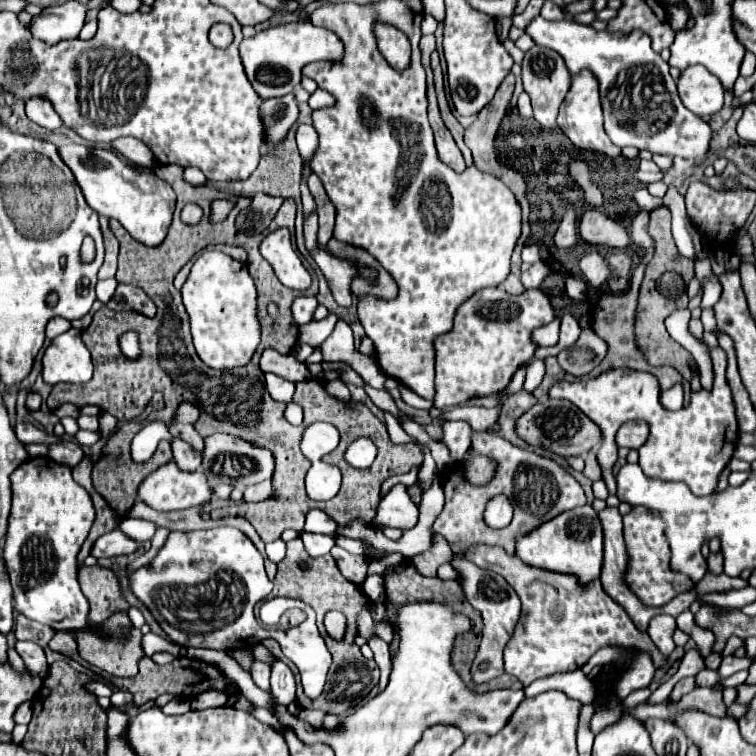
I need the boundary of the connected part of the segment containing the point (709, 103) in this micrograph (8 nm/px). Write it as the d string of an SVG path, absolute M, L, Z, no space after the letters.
M699 65L687 67L681 73L677 87L683 105L699 117L711 117L723 107L723 85Z

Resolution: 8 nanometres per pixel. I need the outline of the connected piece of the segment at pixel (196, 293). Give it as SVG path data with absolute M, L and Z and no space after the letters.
M205 251L193 263L181 295L191 317L193 345L207 367L235 369L253 357L261 331L257 323L257 289L245 263L221 251Z

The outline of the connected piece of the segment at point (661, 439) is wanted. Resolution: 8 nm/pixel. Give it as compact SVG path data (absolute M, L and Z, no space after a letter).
M721 347L711 349L713 359L713 391L701 389L699 393L691 393L689 407L679 411L667 411L659 403L659 383L651 373L633 371L627 367L609 369L595 379L575 379L575 381L557 381L549 397L551 399L569 399L577 405L589 419L599 423L603 431L603 443L599 445L597 459L603 471L603 481L607 483L609 495L615 495L615 479L611 475L611 467L617 461L617 443L615 433L619 425L631 419L643 419L651 425L649 439L638 449L638 464L643 473L651 479L661 481L685 481L695 495L711 495L721 471L727 467L733 457L737 445L737 419L735 405L731 399L731 389L725 379L727 357Z

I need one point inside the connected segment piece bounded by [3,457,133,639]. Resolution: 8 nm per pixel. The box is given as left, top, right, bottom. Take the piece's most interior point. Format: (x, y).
(51, 515)

